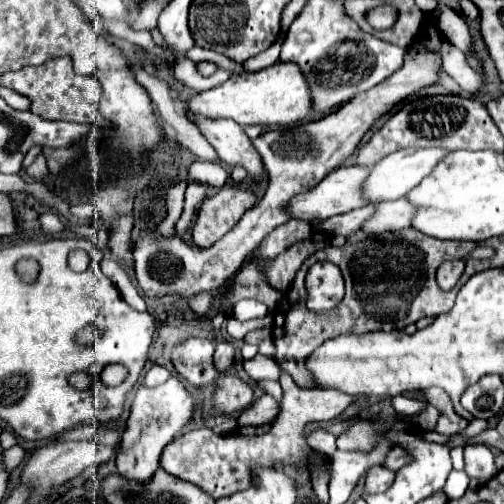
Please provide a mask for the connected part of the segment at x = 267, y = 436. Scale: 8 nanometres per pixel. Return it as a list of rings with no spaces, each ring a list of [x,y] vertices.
[[[288,375],[280,377],[280,383],[284,391],[282,411],[272,423],[258,427],[236,427],[222,435],[208,427],[188,431],[186,435],[180,435],[166,445],[160,457],[160,467],[182,481],[198,485],[214,499],[220,499],[250,487],[254,463],[268,467],[274,467],[276,463],[288,463],[296,469],[302,461],[308,465],[314,451],[302,439],[304,425],[310,421],[330,421],[332,417],[338,417],[348,405],[356,401],[356,397],[340,393],[338,389],[302,389]]]

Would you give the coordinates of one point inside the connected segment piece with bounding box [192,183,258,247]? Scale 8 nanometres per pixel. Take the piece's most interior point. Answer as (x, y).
(218, 215)

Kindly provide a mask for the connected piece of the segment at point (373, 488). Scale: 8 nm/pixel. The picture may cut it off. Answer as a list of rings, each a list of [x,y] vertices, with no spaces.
[[[370,467],[366,475],[366,489],[370,493],[384,493],[392,485],[392,477],[396,471],[384,469],[384,467]]]

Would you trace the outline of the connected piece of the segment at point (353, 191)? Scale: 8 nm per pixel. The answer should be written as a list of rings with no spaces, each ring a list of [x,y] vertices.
[[[344,165],[334,169],[314,189],[294,197],[288,203],[288,215],[294,219],[312,221],[312,219],[328,219],[340,213],[348,213],[356,207],[368,205],[368,201],[364,201],[364,195],[360,193],[360,185],[364,183],[364,177],[368,177],[368,173],[370,173],[370,167],[360,167],[360,165]]]

